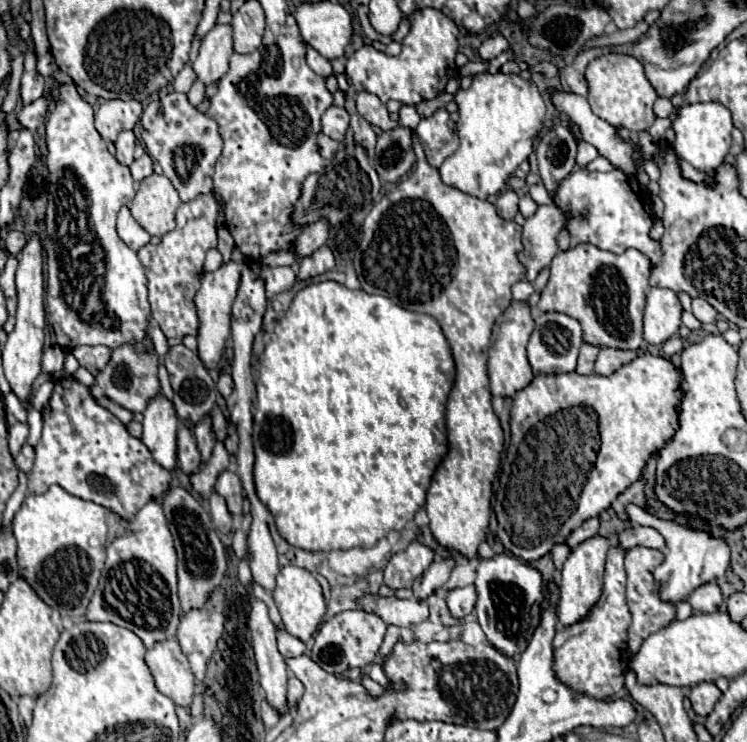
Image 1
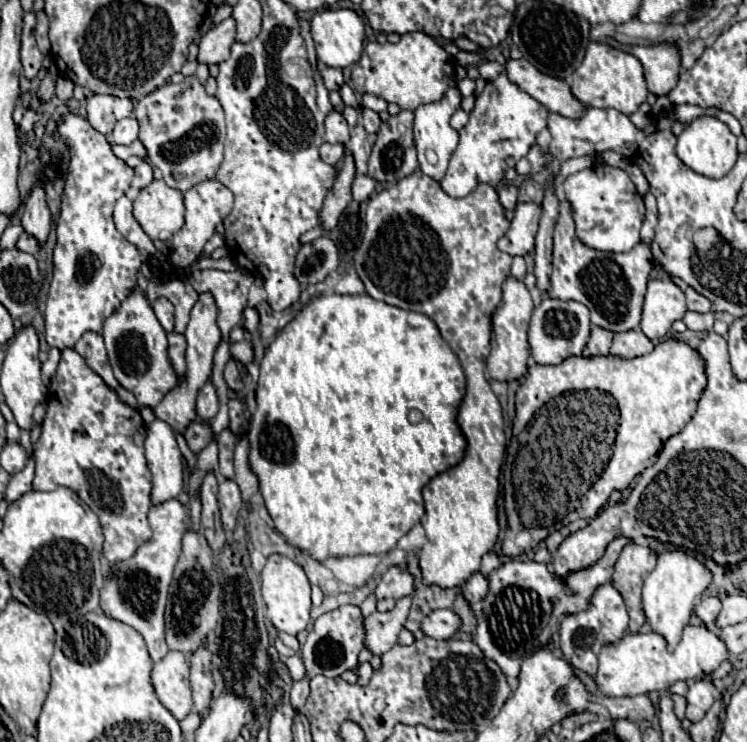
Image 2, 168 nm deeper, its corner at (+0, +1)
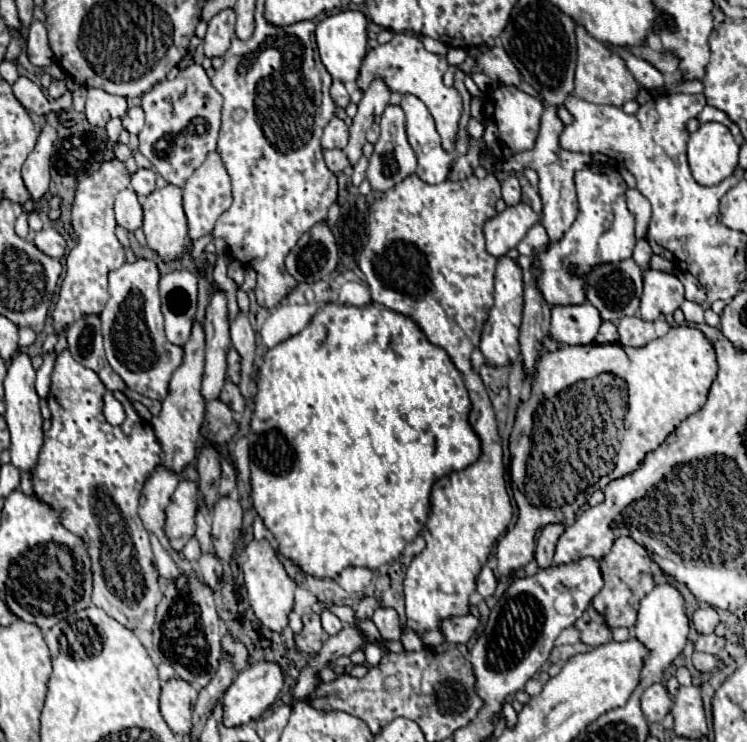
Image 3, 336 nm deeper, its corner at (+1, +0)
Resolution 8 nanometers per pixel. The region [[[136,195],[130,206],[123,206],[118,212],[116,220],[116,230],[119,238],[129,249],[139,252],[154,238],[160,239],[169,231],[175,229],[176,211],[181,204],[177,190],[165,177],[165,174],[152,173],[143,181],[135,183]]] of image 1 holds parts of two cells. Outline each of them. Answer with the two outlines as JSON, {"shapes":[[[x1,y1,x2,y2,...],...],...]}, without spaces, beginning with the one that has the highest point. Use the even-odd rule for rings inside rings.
{"shapes":[[[154,172,135,186,136,195,128,206,135,221,157,239,175,229,176,211,182,201,165,174]],[[123,206,118,212,116,220,116,230,119,238,129,249,139,252,139,249,145,247,154,237,149,235,133,217,128,206]]]}

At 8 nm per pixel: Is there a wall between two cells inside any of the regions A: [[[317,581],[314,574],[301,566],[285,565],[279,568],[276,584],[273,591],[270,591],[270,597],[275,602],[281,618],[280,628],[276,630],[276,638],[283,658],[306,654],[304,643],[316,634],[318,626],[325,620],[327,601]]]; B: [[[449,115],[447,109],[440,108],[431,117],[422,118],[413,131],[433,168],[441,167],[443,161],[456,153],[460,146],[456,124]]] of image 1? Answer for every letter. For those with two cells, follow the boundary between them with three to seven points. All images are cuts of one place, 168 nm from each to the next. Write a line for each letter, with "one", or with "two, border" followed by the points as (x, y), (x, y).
A: two, border (281, 623), (293, 637), (304, 642)
B: one

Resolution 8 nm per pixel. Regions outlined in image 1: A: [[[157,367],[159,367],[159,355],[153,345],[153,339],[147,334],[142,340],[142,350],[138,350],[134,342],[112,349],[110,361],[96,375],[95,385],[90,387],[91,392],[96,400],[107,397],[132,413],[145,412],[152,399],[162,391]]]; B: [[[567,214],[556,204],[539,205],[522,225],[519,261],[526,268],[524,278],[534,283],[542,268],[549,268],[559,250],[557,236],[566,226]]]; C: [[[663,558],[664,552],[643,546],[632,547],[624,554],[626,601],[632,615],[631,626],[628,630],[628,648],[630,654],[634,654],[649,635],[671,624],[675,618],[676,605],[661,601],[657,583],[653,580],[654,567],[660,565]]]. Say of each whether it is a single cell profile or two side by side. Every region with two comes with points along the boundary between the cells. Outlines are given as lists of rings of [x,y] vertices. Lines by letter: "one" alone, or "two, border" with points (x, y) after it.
A: one
B: one
C: one

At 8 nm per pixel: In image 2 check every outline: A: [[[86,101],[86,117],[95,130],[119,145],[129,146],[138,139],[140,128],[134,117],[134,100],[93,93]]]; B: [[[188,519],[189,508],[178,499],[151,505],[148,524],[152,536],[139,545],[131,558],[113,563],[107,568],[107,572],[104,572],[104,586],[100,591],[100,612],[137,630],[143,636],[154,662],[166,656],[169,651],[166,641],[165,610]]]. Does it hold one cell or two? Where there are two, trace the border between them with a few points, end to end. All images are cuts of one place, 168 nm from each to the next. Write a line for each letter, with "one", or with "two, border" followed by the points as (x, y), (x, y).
A: two, border (133, 117), (121, 119), (113, 127), (110, 136)
B: one

